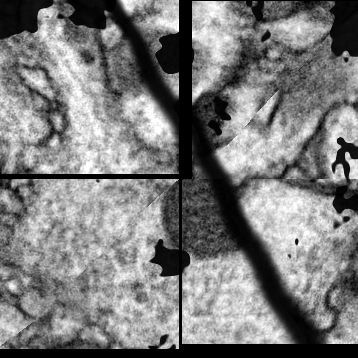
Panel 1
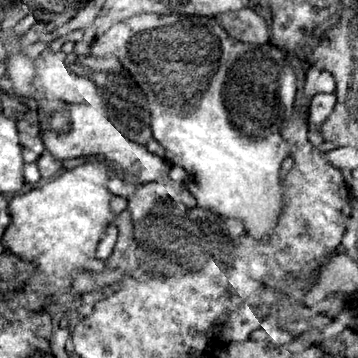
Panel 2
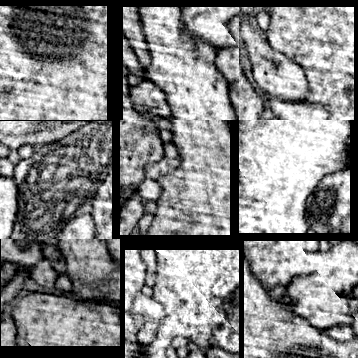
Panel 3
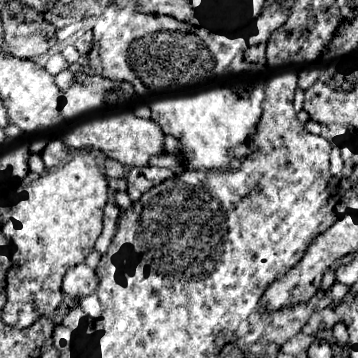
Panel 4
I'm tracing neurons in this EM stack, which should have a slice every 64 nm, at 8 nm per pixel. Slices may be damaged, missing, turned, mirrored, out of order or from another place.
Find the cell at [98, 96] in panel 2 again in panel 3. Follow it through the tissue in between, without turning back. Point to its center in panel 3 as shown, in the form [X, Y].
[345, 200]

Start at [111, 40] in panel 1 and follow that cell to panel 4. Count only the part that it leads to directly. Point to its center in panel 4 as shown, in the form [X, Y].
[255, 54]

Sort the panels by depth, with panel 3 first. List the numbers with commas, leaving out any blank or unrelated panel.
3, 1, 4, 2

